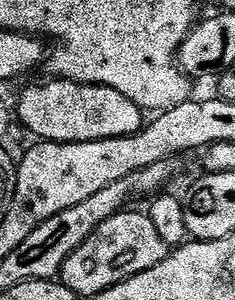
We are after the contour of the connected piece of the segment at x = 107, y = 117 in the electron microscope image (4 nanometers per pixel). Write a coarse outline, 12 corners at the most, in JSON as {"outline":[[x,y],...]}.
{"outline":[[66,79],[31,85],[17,121],[40,142],[141,131],[121,91]]}

